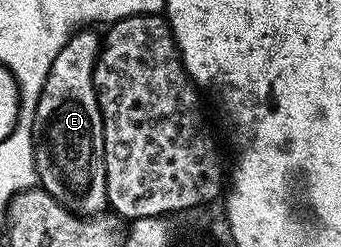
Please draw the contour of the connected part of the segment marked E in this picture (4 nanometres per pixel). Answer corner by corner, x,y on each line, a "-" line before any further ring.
76,30
61,53
53,57
31,127
38,186
48,191
61,206
84,217
108,210
103,118
93,85
95,59
101,46
100,32
95,31
98,30

